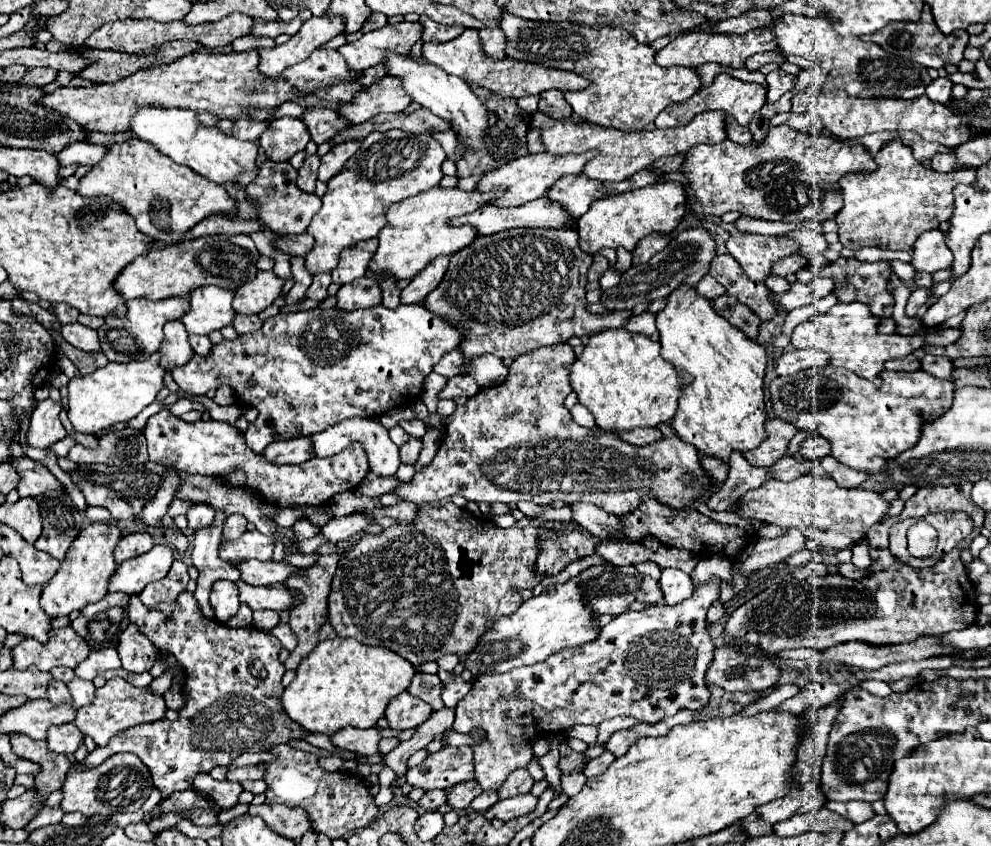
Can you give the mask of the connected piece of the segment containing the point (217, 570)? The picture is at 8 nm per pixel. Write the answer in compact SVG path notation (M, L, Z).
M217 511L215 515L215 523L207 529L197 529L193 533L193 565L199 571L199 579L197 579L197 591L195 591L195 599L201 605L201 611L205 617L213 617L213 607L209 603L209 593L211 593L211 585L219 579L229 579L229 581L241 581L239 571L229 565L223 563L219 559L219 543L221 543L221 527L223 527L223 511Z

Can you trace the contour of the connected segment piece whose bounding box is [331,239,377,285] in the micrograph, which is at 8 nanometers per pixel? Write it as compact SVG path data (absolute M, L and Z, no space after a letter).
M367 239L363 243L355 243L355 247L343 249L339 265L331 271L333 281L345 285L357 277L363 277L367 271L367 261L371 261L371 255L375 253L375 247L377 239Z

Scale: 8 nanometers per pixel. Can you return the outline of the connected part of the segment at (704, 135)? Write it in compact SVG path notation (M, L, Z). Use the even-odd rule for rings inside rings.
M707 111L707 113L697 113L691 123L679 127L679 129L651 129L651 131L639 131L639 133L623 133L619 129L607 129L601 125L591 125L587 121L575 123L575 119L551 119L543 113L533 115L533 123L541 127L541 137L547 147L547 153L553 155L565 155L565 153L585 153L591 149L599 149L599 155L585 165L583 173L589 179L597 181L623 181L629 179L631 175L643 171L649 167L655 159L667 157L667 155L677 155L677 153L687 153L691 147L699 143L715 145L727 139L725 131L725 111Z

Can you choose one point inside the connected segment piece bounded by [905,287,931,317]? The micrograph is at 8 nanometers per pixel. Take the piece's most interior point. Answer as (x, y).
(919, 297)

